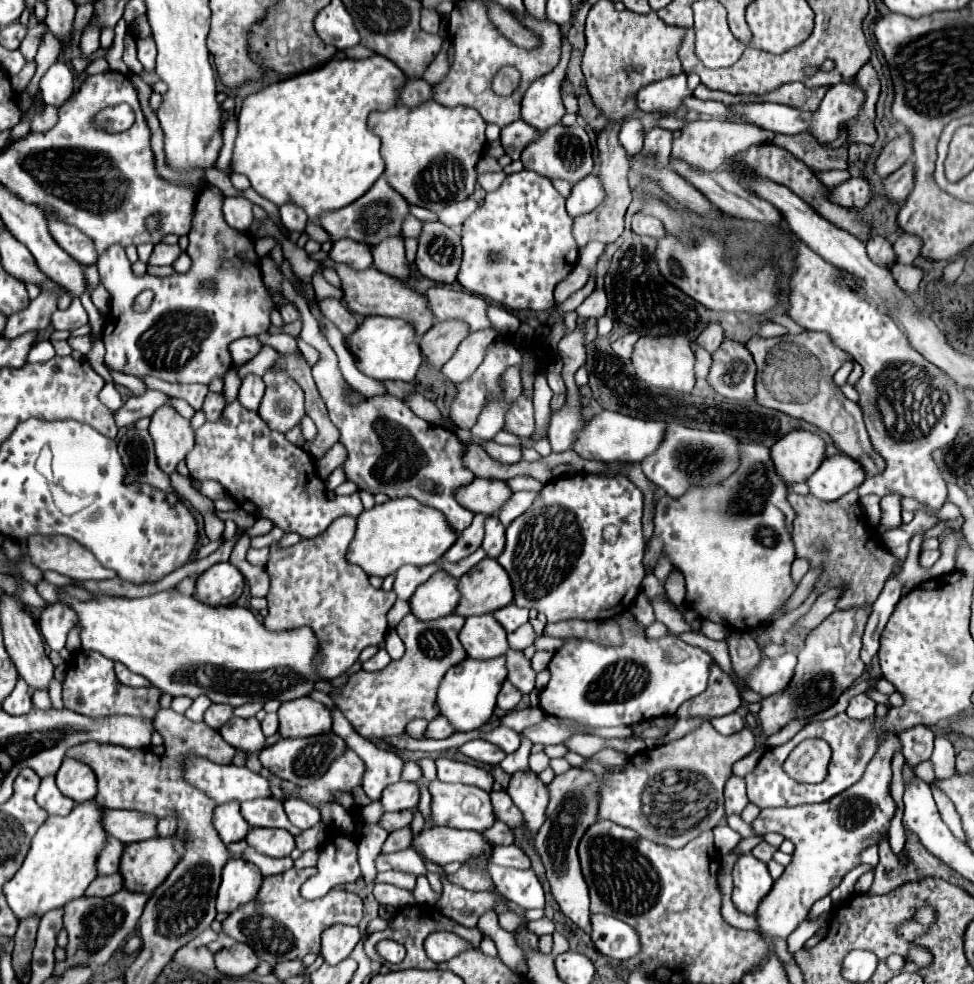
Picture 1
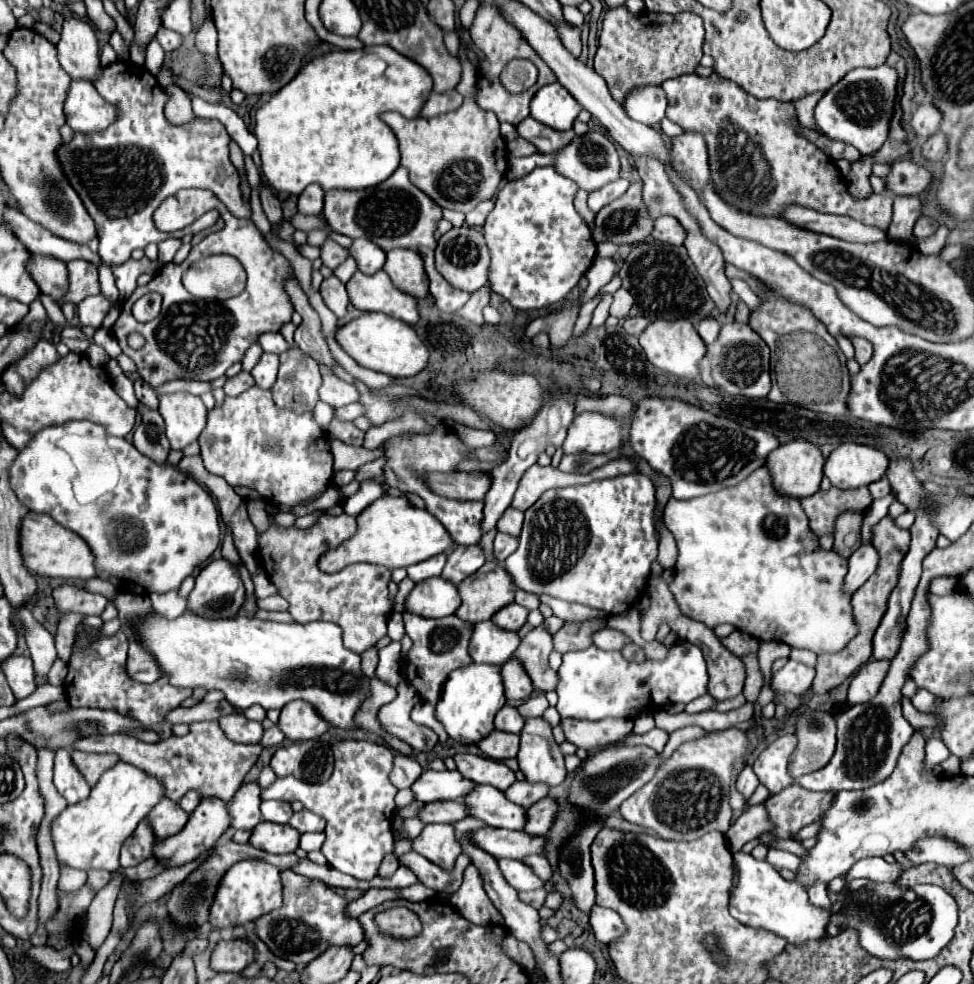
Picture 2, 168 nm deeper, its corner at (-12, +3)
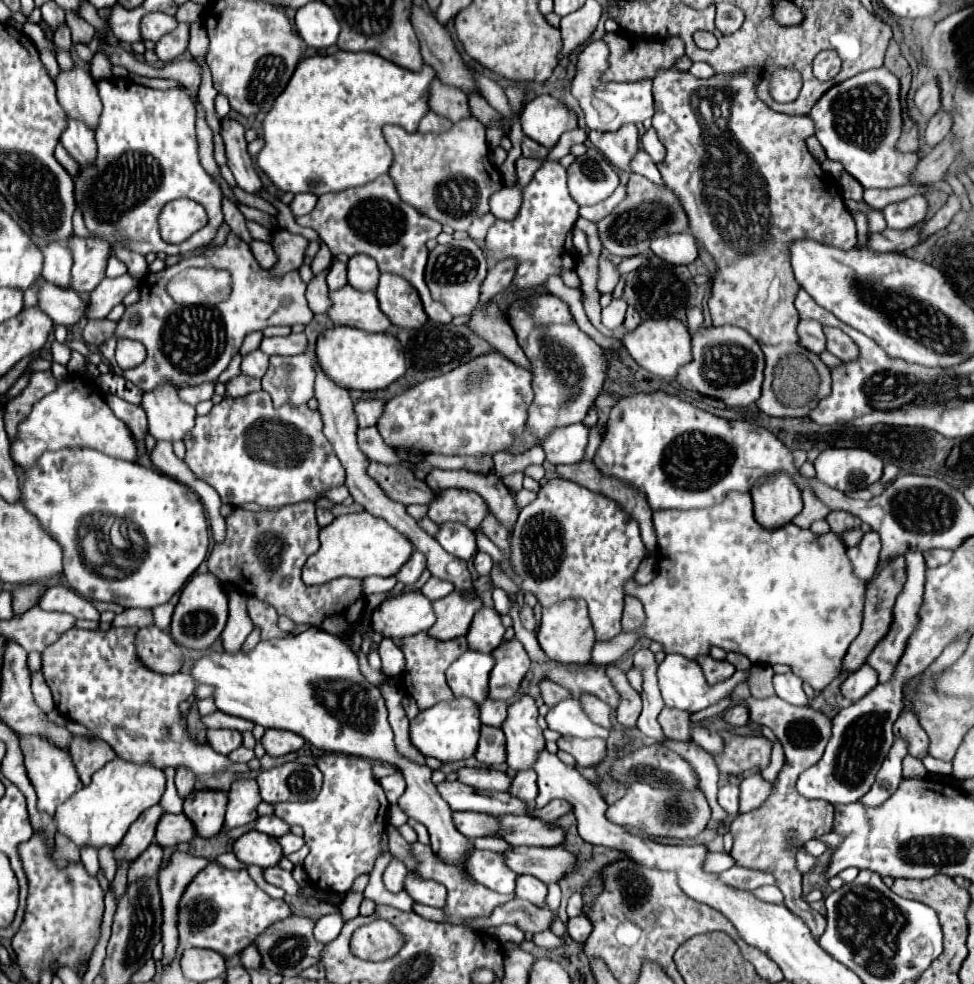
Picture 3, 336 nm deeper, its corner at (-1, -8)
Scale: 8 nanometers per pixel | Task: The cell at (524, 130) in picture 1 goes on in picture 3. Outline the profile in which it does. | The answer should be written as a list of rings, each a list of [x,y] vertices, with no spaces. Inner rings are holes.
[[[523,138],[523,156],[525,158],[535,158],[535,160],[545,160],[549,154],[549,150],[545,150],[541,144],[537,144],[531,138]]]

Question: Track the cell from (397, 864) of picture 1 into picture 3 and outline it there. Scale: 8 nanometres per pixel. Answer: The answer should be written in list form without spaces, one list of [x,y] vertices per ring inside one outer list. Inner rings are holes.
[[[407,876],[405,878],[405,890],[409,892],[409,896],[417,904],[427,904],[427,906],[433,906],[433,908],[443,908],[445,906],[447,890],[439,882]]]

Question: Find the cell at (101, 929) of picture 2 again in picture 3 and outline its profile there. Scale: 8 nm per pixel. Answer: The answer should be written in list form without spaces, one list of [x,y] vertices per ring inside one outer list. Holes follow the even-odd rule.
[[[85,846],[83,850],[79,850],[79,854],[81,854],[81,862],[85,864],[85,868],[95,876],[97,870],[99,870],[99,860],[97,860],[97,852],[95,852],[95,848]]]

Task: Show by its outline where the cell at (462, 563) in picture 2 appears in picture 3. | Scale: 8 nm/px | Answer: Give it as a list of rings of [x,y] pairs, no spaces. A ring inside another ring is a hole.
[[[429,578],[429,582],[421,588],[421,592],[429,598],[429,600],[439,600],[439,598],[445,598],[447,594],[453,592],[453,586],[451,582],[443,582],[439,578]]]

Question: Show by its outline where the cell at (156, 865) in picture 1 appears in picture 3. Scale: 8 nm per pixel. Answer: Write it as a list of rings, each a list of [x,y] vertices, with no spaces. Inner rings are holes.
[[[193,790],[185,798],[183,812],[189,820],[193,820],[197,828],[197,836],[211,838],[219,834],[225,820],[227,794],[217,790]]]

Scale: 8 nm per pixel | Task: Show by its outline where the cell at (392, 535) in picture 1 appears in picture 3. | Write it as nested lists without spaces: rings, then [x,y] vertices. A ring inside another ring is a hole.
[[[369,512],[337,516],[331,524],[321,528],[319,542],[319,550],[313,556],[309,556],[309,560],[303,566],[303,582],[309,586],[323,584],[341,576],[393,576],[403,566],[403,562],[407,562],[407,556],[411,556],[413,552],[411,542],[403,534],[399,534],[383,518],[377,518]]]

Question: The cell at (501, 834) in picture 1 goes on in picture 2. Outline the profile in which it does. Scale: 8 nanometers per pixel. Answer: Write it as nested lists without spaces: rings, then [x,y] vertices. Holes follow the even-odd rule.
[[[542,799],[538,805],[534,805],[526,811],[524,831],[528,835],[546,835],[556,811],[558,811],[558,805],[552,799]]]

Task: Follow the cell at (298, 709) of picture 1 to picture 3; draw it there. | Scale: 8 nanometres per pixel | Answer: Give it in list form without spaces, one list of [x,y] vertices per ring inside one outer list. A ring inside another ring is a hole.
[[[269,728],[269,730],[265,730],[261,744],[269,756],[285,756],[289,752],[297,752],[305,744],[305,740],[299,738],[299,734]]]

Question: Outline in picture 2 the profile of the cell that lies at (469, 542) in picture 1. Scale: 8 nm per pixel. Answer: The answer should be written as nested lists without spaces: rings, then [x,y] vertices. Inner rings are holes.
[[[556,397],[556,399],[550,399],[544,405],[544,409],[536,415],[536,419],[534,419],[532,425],[528,425],[520,433],[516,433],[516,437],[512,441],[512,447],[508,451],[508,459],[502,465],[494,467],[494,471],[490,471],[490,473],[494,473],[494,489],[490,489],[490,493],[484,499],[484,519],[482,519],[482,533],[484,535],[490,533],[492,529],[496,529],[498,519],[502,517],[502,513],[510,507],[510,503],[514,499],[514,493],[516,493],[520,477],[524,475],[524,471],[528,467],[532,467],[536,463],[538,455],[546,449],[546,445],[560,447],[564,443],[566,431],[568,431],[568,427],[570,427],[570,423],[572,423],[574,417],[576,417],[574,405],[570,401],[566,401],[566,399]]]

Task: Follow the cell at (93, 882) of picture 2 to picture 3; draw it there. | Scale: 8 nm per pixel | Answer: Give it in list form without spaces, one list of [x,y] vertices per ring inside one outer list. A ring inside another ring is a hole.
[[[57,832],[55,834],[55,842],[59,844],[59,850],[57,850],[57,862],[59,862],[59,866],[67,866],[67,862],[77,862],[79,860],[79,850],[67,837],[61,836]]]

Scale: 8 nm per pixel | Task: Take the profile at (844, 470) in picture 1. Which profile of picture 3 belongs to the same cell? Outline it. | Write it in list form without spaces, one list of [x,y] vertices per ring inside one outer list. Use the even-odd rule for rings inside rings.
[[[827,448],[813,464],[817,478],[841,492],[863,490],[883,474],[881,458],[863,448]]]

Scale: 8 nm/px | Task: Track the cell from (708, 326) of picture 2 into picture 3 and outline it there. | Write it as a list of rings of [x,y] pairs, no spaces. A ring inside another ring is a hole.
[[[689,308],[687,310],[687,328],[691,334],[695,334],[697,328],[701,328],[703,324],[703,314],[701,314],[701,308]]]

